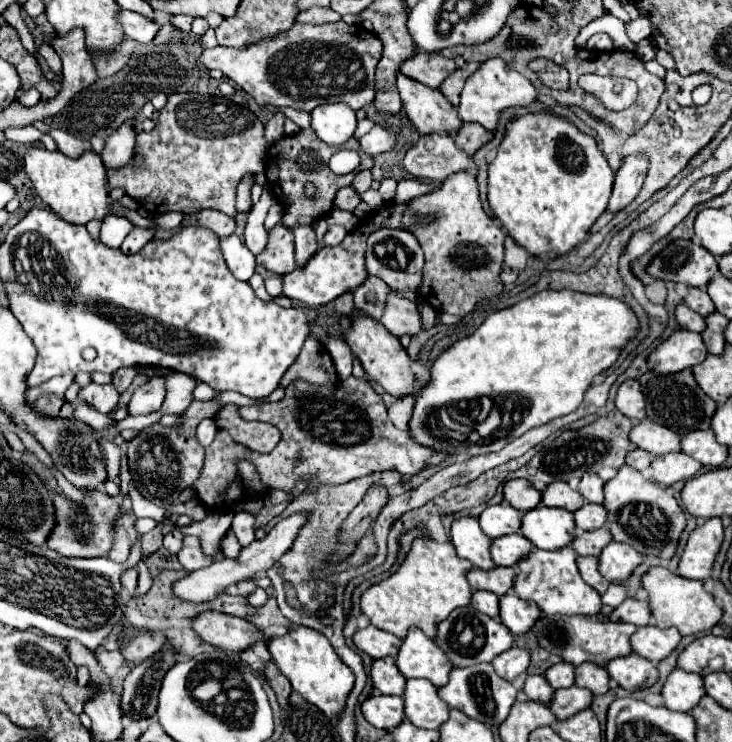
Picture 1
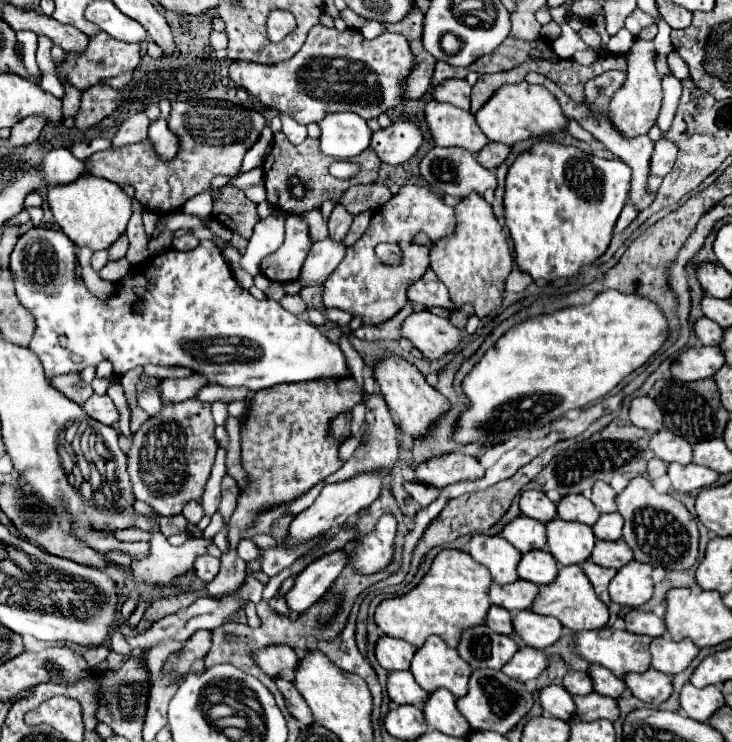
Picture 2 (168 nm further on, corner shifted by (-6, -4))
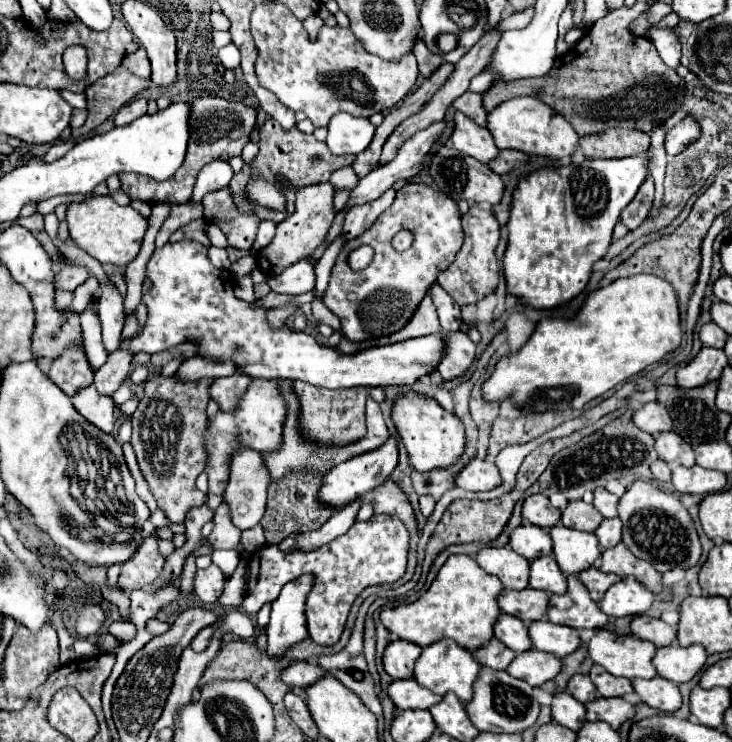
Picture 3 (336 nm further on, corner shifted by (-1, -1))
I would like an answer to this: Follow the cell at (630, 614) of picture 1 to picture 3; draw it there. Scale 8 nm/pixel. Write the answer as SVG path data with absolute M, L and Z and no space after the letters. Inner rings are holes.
M640 615L636 619L632 619L632 635L642 639L642 641L650 641L654 643L658 649L660 647L668 647L676 641L676 629L666 625L662 619L652 619L646 615Z

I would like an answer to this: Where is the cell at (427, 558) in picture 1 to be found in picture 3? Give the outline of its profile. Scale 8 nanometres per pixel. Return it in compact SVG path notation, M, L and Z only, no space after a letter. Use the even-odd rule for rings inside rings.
M452 555L440 569L432 587L410 605L386 607L380 615L386 629L400 639L408 639L420 647L428 647L442 639L454 639L468 651L484 647L494 637L494 625L502 615L498 607L498 595L504 585L484 573L484 569L468 555Z

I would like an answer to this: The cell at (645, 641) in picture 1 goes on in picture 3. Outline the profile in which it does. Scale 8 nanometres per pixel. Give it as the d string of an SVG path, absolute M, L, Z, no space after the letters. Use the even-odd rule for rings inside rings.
M670 645L662 647L654 655L654 667L658 669L658 675L680 685L690 681L706 663L706 649L704 645L692 645L692 647L680 647Z

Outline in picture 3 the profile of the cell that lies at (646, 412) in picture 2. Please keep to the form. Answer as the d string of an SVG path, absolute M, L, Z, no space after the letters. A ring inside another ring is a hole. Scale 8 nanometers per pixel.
M646 403L642 409L638 409L634 413L634 423L650 435L672 431L672 417L660 403Z

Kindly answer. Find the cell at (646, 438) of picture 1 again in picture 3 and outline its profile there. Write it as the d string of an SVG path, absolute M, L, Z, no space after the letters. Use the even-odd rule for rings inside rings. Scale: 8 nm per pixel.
M672 431L656 435L656 445L654 447L656 447L658 457L666 463L676 463L676 465L684 465L684 467L696 465L692 447Z

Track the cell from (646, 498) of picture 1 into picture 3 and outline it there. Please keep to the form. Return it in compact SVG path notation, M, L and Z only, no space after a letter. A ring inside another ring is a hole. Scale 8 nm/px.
M634 481L632 487L620 499L620 505L618 505L616 495L612 495L600 487L594 491L594 507L606 519L620 517L624 523L624 529L622 529L624 545L638 559L652 563L660 573L676 569L676 567L690 569L702 557L702 545L700 545L700 539L694 529L694 521L692 521L690 513L684 509L684 505L678 501L678 497L668 495L668 493L652 487L646 481Z

